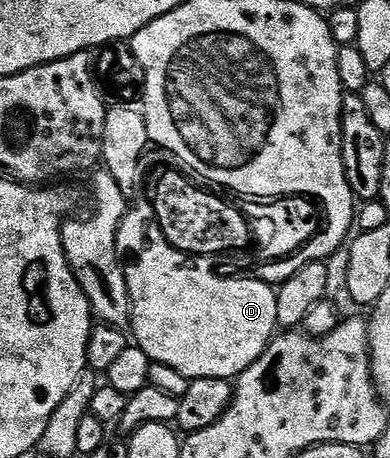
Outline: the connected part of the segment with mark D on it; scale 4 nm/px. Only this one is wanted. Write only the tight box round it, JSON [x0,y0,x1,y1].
[116,201,279,380]

